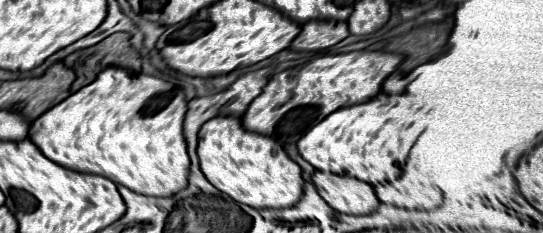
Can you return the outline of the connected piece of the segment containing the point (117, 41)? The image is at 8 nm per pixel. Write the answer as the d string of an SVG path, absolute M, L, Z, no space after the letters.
M120 32L120 34L112 34L106 40L102 40L96 46L90 46L86 50L78 50L76 54L68 56L64 60L66 66L74 68L76 72L76 82L72 84L72 92L84 88L86 84L90 84L92 80L96 80L96 74L108 66L122 66L134 72L142 70L142 60L140 54L132 48L130 44L130 34L128 32Z

